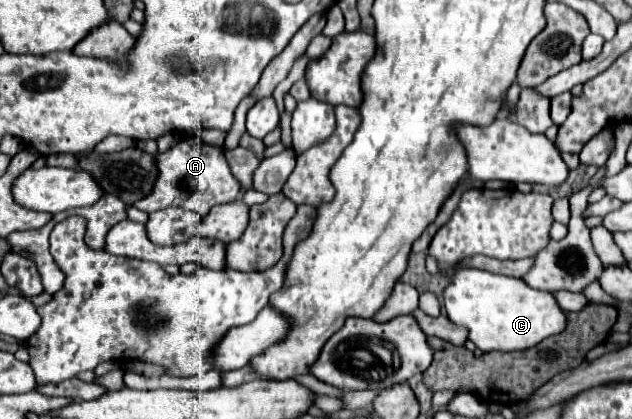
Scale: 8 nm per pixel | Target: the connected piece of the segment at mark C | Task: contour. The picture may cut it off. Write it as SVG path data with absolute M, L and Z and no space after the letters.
M470 267L454 271L444 291L444 307L452 323L470 329L468 339L476 343L482 353L524 351L566 329L566 315L552 293L532 289L522 279Z

